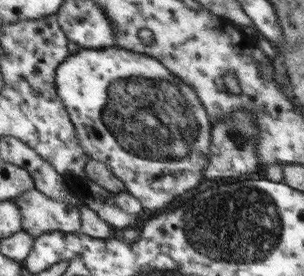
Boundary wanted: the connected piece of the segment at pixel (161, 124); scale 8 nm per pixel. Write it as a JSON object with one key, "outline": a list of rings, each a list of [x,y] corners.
{"outline":[[[120,47],[104,48],[104,50],[80,50],[75,55],[70,55],[57,70],[57,91],[65,102],[66,110],[69,110],[70,118],[76,126],[80,144],[88,152],[91,159],[105,162],[112,168],[112,172],[126,184],[126,191],[140,199],[143,208],[148,210],[162,210],[168,208],[178,196],[186,194],[188,190],[200,187],[206,180],[202,177],[202,171],[206,166],[208,154],[210,152],[210,132],[211,124],[208,122],[206,112],[200,104],[196,91],[192,86],[188,86],[181,78],[170,72],[162,61],[148,54],[130,52]]]}

